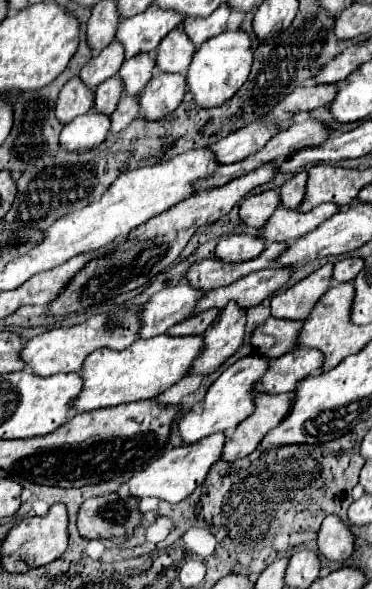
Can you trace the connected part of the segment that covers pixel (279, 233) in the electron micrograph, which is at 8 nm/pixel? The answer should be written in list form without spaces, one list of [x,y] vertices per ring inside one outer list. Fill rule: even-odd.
[[[322,203],[320,207],[314,207],[308,213],[278,207],[266,221],[266,225],[258,229],[258,237],[268,243],[292,243],[292,239],[298,239],[300,235],[314,231],[324,219],[332,217],[334,213],[336,205],[332,203]]]

